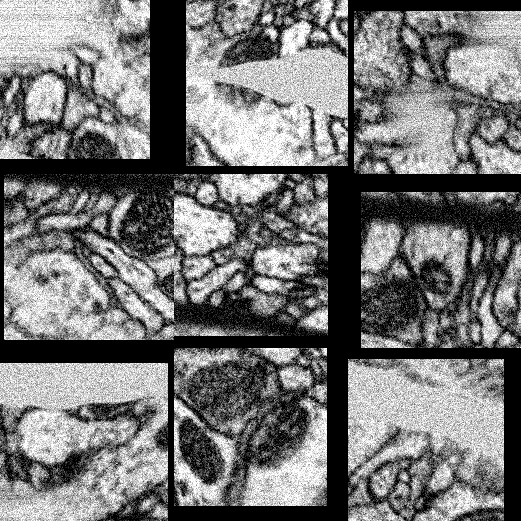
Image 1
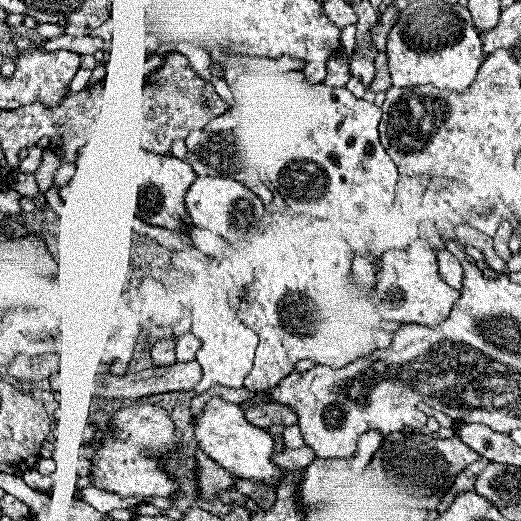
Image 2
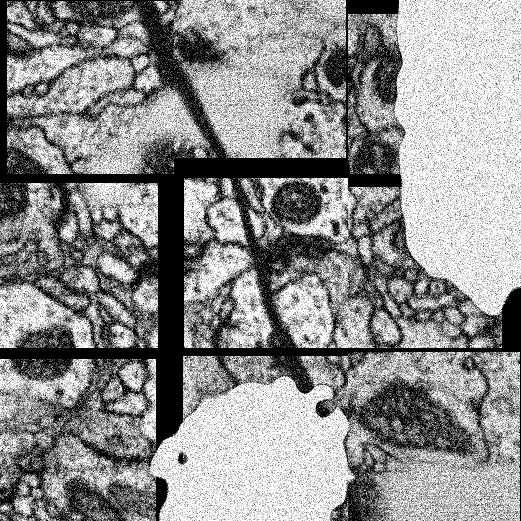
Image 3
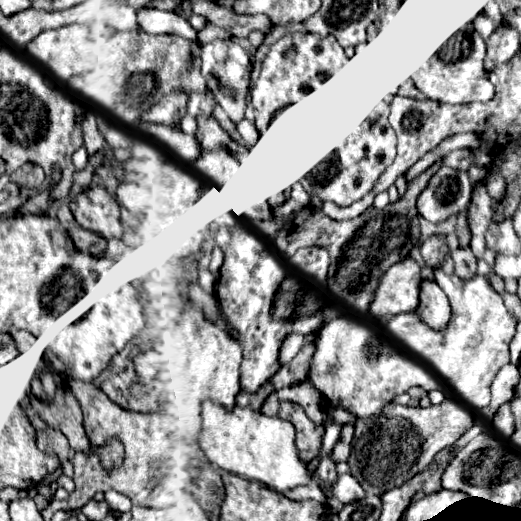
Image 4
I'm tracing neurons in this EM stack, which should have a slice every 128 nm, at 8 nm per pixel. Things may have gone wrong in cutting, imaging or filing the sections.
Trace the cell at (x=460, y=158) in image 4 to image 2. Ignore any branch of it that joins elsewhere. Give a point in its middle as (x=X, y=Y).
(x=409, y=189)

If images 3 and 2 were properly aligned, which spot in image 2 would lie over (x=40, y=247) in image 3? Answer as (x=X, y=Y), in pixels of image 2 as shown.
(x=0, y=220)

